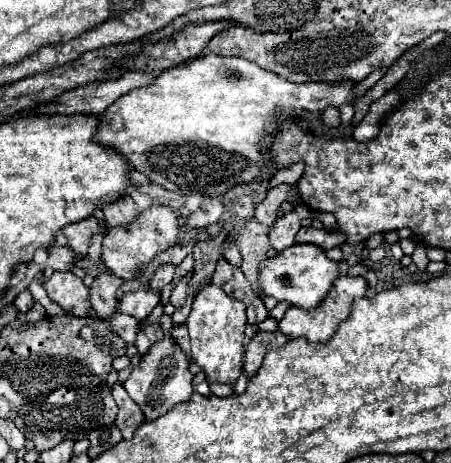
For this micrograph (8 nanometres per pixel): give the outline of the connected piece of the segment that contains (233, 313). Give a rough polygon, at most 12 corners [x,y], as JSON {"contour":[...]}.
{"contour":[[216,285],[192,301],[192,359],[208,383],[242,373],[246,307]]}

